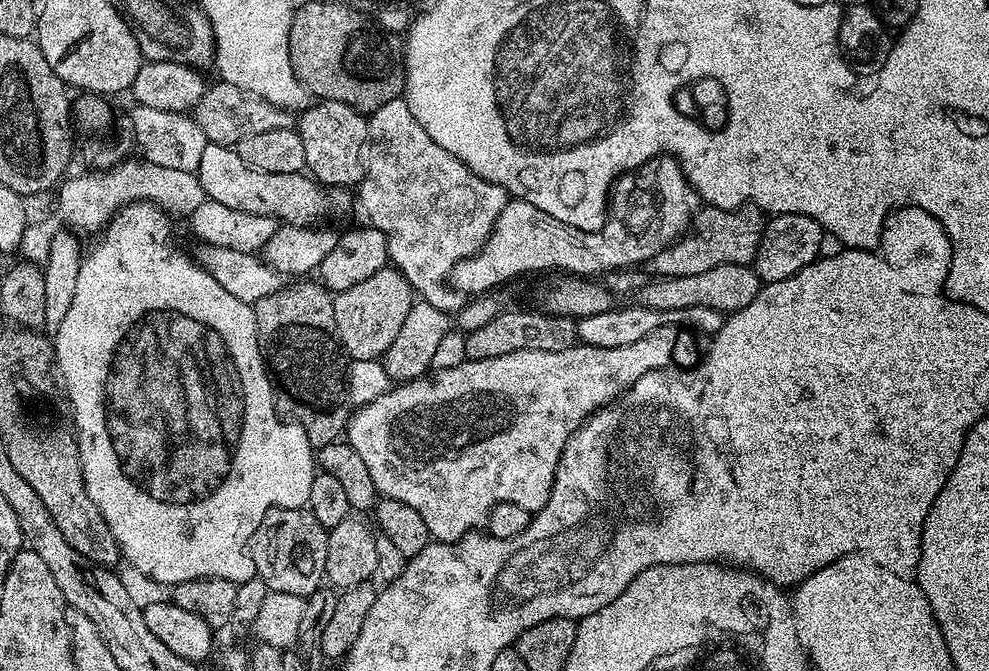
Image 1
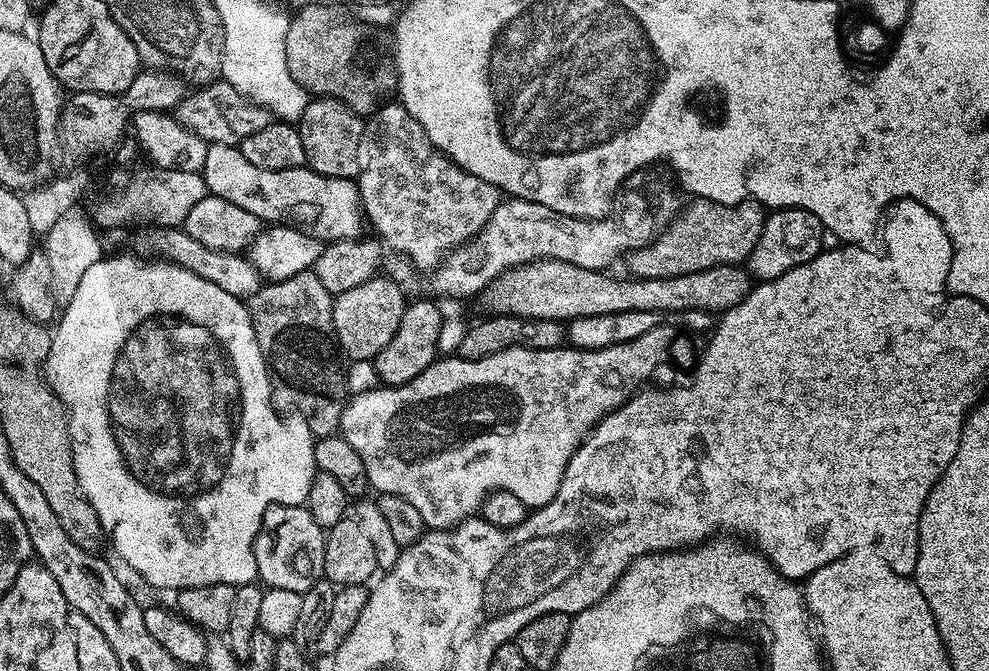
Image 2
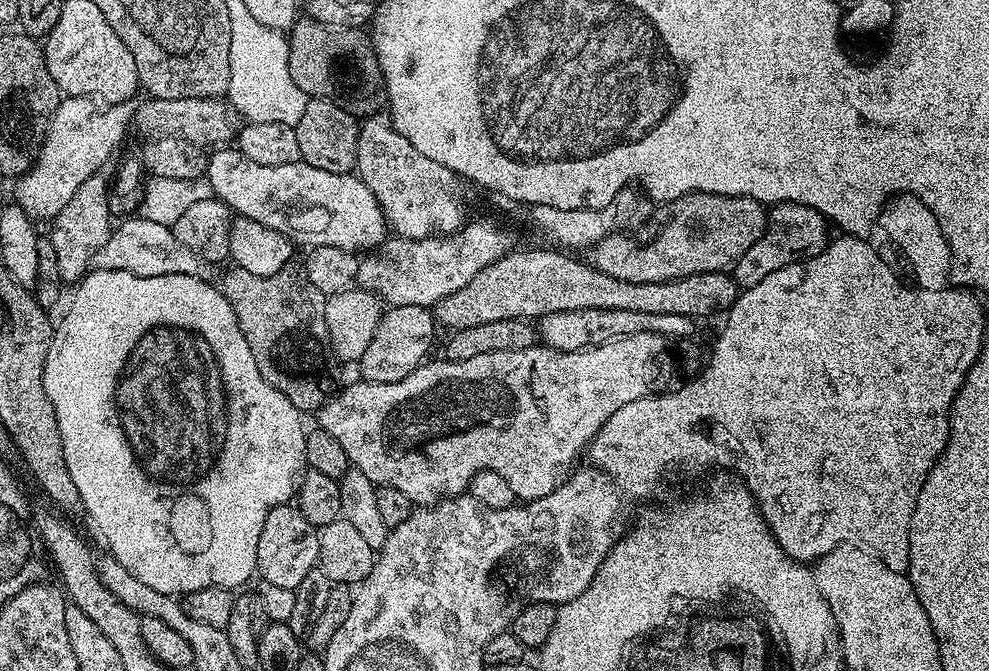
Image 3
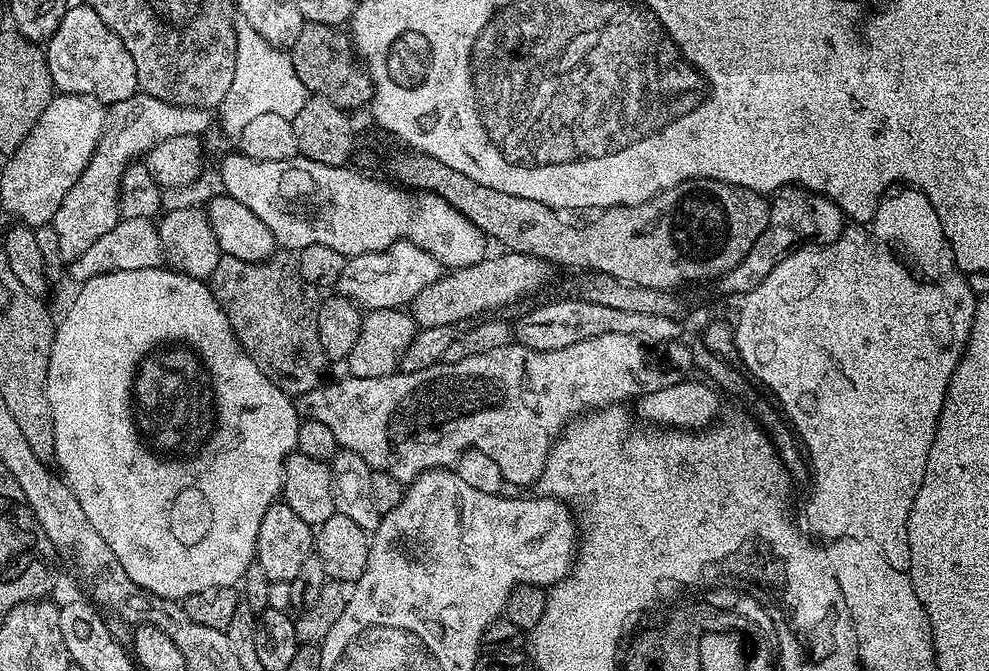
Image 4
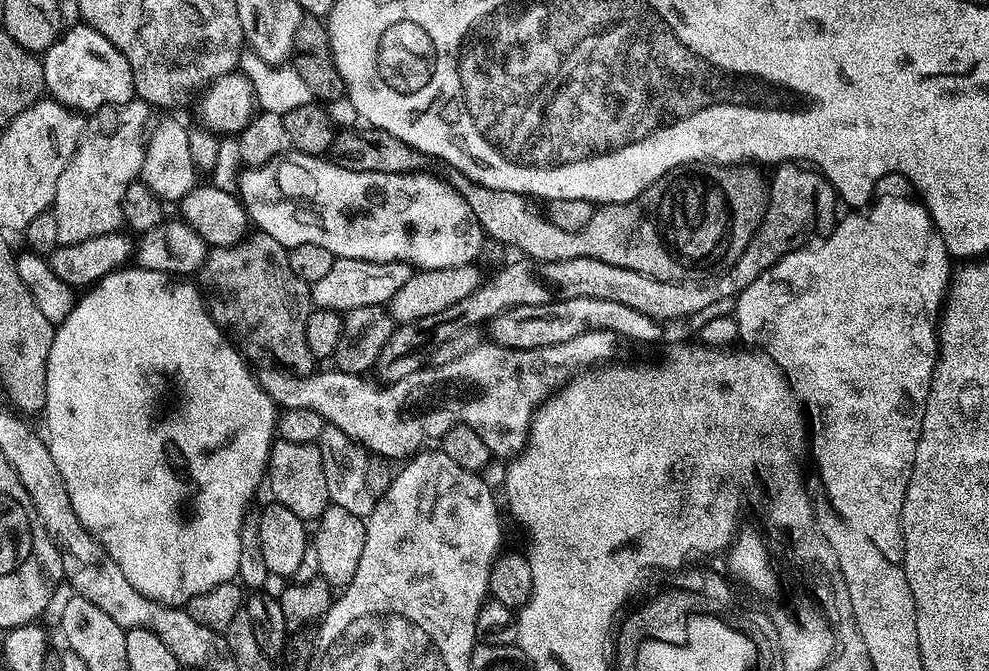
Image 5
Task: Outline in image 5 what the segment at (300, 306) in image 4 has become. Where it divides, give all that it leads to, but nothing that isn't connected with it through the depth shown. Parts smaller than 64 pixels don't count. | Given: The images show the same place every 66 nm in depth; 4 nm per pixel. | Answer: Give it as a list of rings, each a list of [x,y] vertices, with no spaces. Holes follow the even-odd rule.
[[[251,235],[229,248],[212,248],[198,273],[198,287],[201,293],[206,294],[208,311],[212,313],[214,322],[227,326],[230,332],[232,327],[231,335],[240,336],[241,345],[265,348],[273,365],[298,376],[311,376],[318,368],[318,358],[306,340],[306,324],[314,307],[311,287],[290,270],[289,249],[275,235],[259,235]]]

